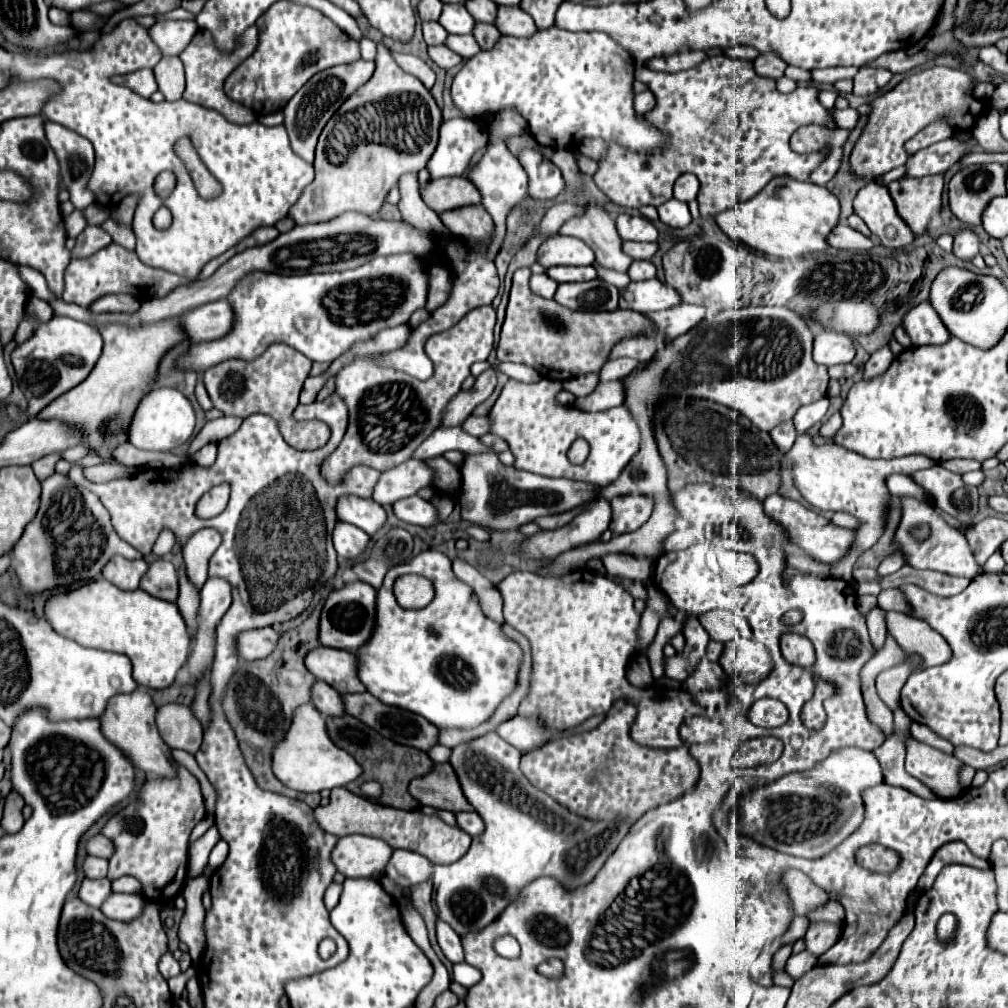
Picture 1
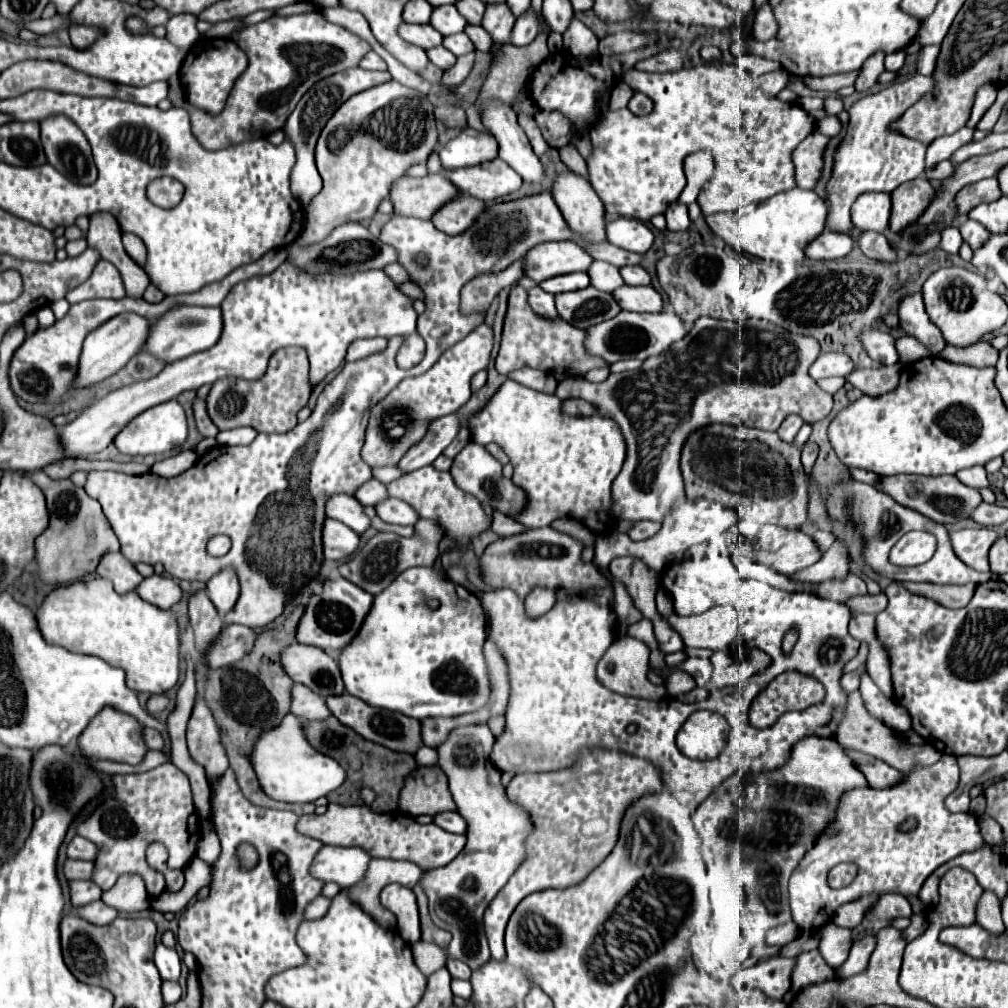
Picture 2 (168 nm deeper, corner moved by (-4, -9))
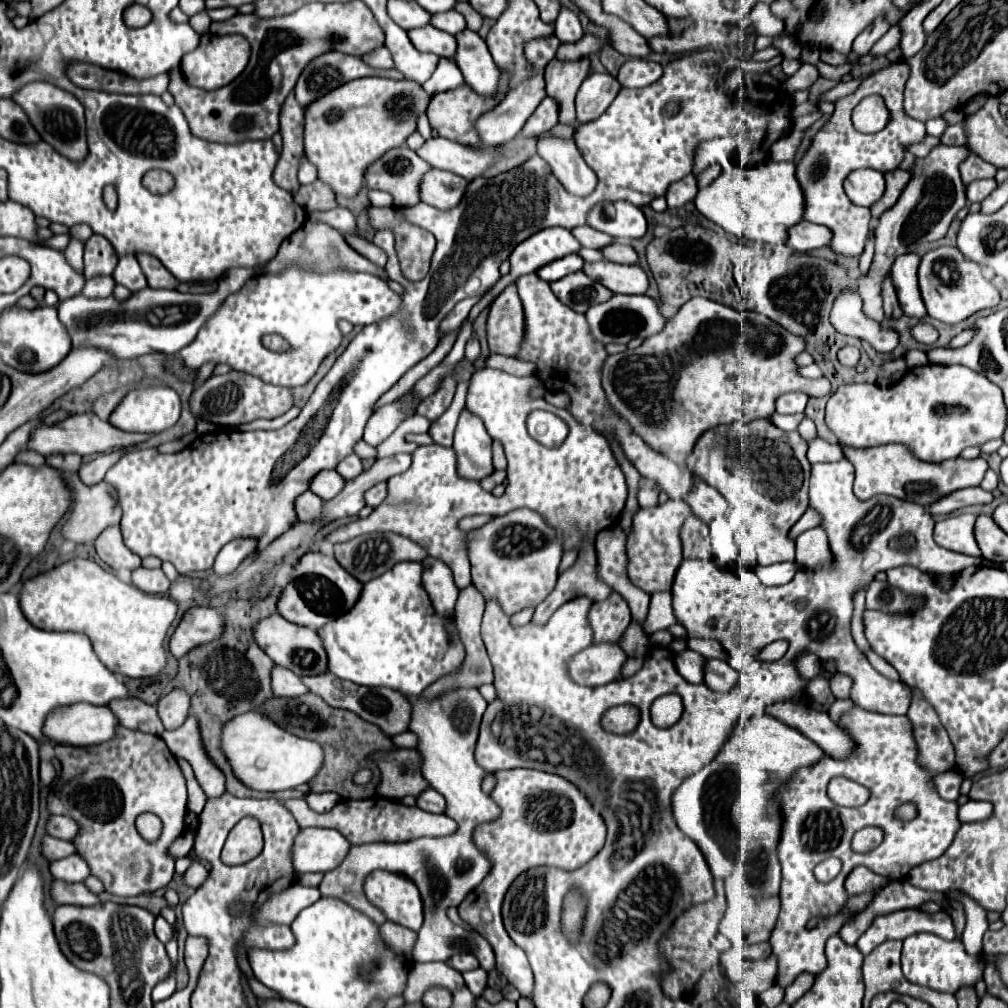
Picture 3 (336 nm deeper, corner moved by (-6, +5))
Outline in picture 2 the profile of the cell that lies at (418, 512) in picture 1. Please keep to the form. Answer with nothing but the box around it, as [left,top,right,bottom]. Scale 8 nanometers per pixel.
[375,498,417,526]

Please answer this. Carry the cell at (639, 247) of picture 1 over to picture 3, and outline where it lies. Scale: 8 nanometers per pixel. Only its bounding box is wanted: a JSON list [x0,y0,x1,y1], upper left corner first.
[571,224,615,250]

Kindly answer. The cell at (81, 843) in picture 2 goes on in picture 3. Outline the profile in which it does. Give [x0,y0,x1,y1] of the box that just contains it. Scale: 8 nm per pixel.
[47,816,79,842]

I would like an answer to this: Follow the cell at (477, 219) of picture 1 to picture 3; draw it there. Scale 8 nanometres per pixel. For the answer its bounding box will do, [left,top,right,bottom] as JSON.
[421,170,469,210]

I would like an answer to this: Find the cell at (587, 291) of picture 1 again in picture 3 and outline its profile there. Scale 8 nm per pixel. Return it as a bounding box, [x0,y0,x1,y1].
[551,272,613,314]

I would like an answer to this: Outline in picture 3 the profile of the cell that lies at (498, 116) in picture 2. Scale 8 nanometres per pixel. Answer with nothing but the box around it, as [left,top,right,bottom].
[457,30,501,98]

